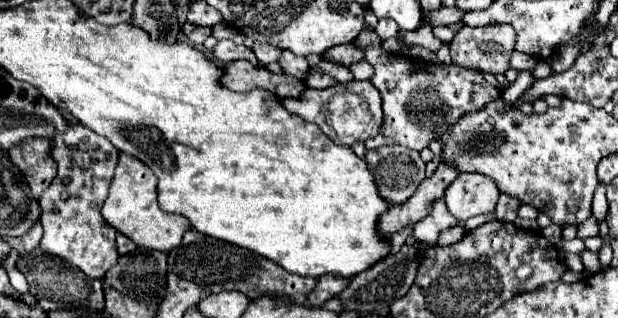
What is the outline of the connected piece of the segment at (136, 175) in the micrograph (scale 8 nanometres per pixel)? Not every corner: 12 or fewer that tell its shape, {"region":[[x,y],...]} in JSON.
{"region":[[121,153],[103,219],[145,249],[191,227],[157,203],[153,171]]}

